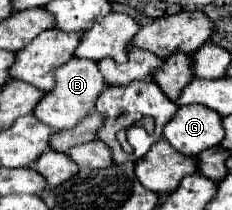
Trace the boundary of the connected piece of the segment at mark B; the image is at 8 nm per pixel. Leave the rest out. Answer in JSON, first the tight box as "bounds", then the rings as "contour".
{"bounds":[33,58,109,130],"contour":[[[71,58],[67,64],[63,64],[57,70],[57,86],[51,92],[47,92],[47,96],[43,96],[43,100],[37,104],[33,114],[37,116],[37,120],[41,120],[43,124],[49,124],[57,130],[77,126],[87,114],[95,112],[95,98],[99,98],[99,94],[107,86],[109,84],[105,82],[103,74],[99,74],[97,62],[83,60],[83,58]]]}

